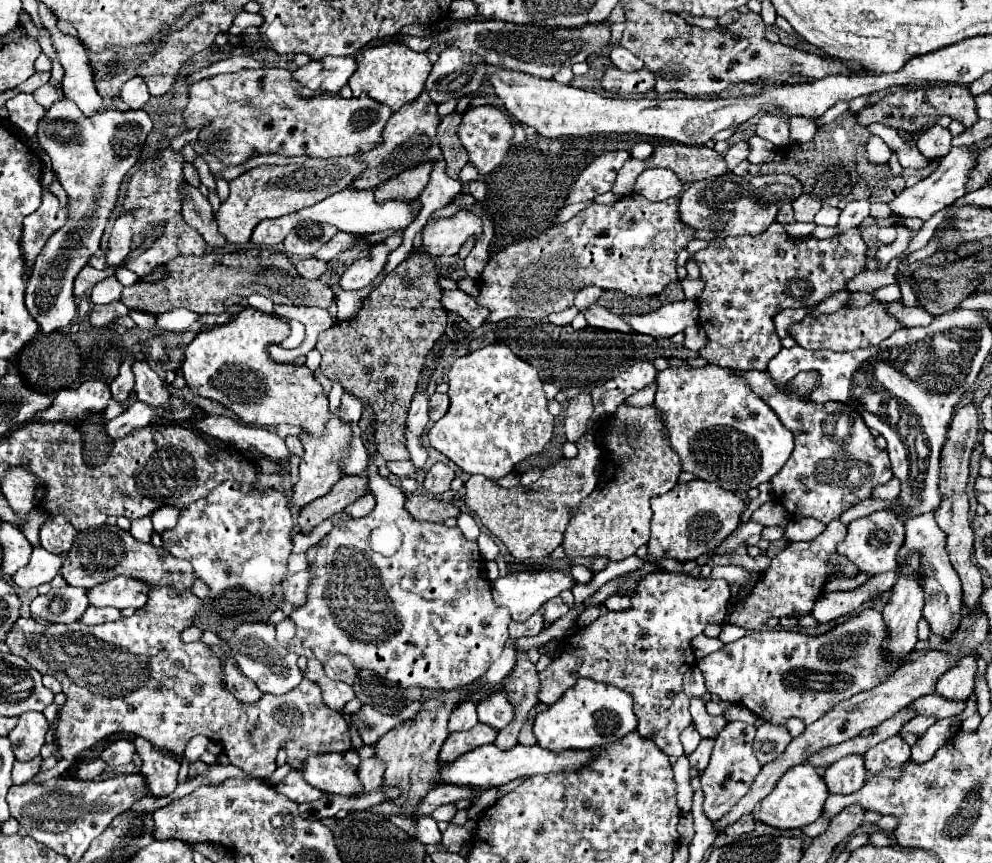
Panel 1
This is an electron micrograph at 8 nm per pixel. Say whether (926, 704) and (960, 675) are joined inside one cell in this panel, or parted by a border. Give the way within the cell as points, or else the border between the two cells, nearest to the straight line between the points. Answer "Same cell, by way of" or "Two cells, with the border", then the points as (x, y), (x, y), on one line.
Two cells, with the border (936, 693), (938, 695), (943, 695), (946, 699), (951, 699), (954, 703), (962, 703), (963, 700), (967, 699)

